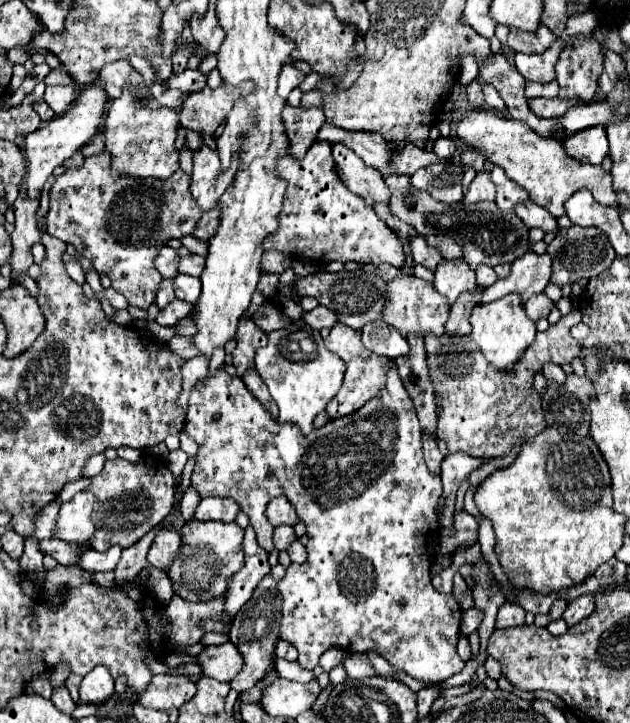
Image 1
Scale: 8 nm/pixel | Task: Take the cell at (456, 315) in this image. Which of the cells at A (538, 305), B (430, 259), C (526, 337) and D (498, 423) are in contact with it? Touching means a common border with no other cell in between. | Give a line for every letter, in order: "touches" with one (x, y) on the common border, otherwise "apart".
A: apart
B: apart
C: touches (469, 319)
D: touches (457, 337)

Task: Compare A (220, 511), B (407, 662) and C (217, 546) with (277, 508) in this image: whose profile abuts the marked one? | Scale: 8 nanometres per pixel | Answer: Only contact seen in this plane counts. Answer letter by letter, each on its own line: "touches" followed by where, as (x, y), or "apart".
A: apart
B: touches (287, 500)
C: apart

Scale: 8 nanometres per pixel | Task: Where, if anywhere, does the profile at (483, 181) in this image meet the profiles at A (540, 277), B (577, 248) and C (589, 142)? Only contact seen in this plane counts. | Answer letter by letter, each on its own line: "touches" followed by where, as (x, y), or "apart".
A: apart
B: apart
C: apart

